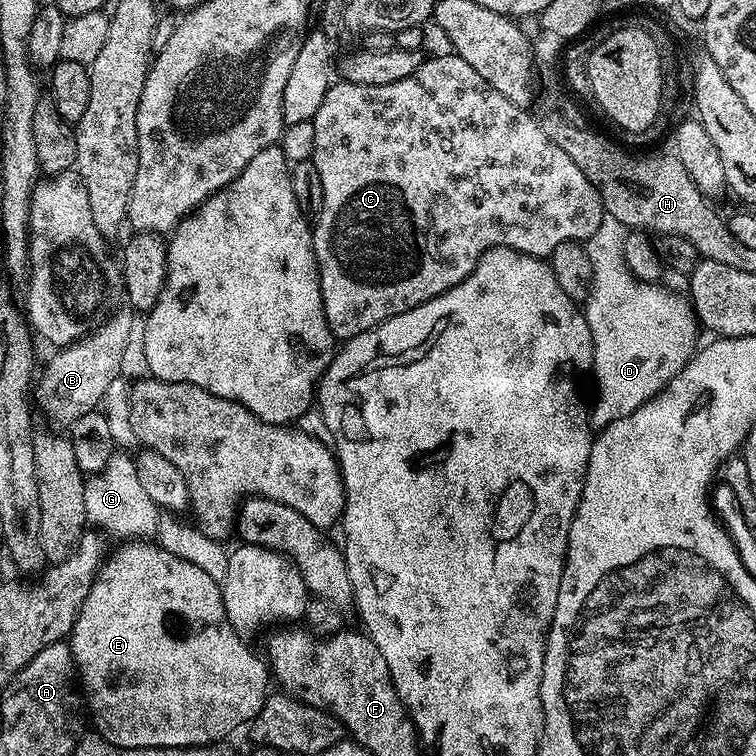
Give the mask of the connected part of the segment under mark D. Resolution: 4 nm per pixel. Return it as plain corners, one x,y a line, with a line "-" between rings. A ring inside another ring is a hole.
605,215
598,230
586,241
588,263
594,266
592,289
586,299
586,315
594,346
592,370
596,380
596,404
594,400
590,408
590,424
596,430
618,418
626,418
626,414
634,414
638,406
645,404
651,396
657,396
688,365
698,348
698,321
692,304
683,295
669,291
659,283
647,284
634,278
624,257
625,235
624,225
613,216

